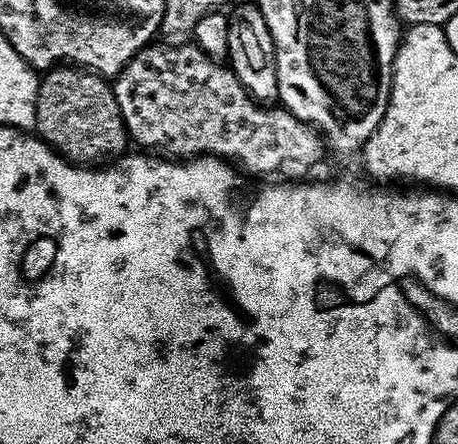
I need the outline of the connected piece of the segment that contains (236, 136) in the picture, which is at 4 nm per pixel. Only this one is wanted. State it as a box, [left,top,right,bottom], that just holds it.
[112,42,324,182]

